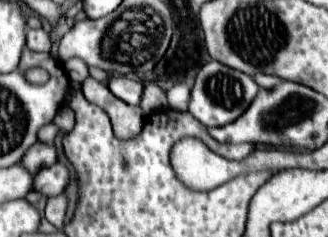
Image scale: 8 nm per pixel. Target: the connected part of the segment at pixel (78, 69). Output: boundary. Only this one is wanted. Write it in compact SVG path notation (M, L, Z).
M68 60L64 64L64 70L68 72L68 78L74 82L84 82L90 76L88 68L86 68L86 64L82 64L82 60Z

